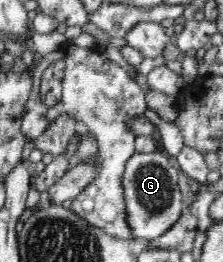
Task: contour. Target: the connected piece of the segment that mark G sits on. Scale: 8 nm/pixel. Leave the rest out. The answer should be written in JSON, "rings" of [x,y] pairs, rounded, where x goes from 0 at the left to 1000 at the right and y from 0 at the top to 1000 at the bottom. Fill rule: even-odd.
{"rings":[[[610,576],[561,626],[552,718],[565,844],[596,916],[682,920],[753,885],[807,840],[825,771],[798,718],[798,641],[740,580]]]}

